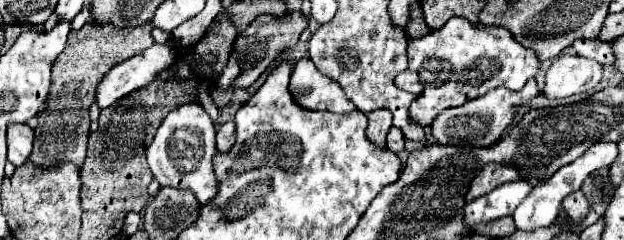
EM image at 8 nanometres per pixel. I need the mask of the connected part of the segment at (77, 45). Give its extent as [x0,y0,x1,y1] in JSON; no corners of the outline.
[30,22,154,168]

